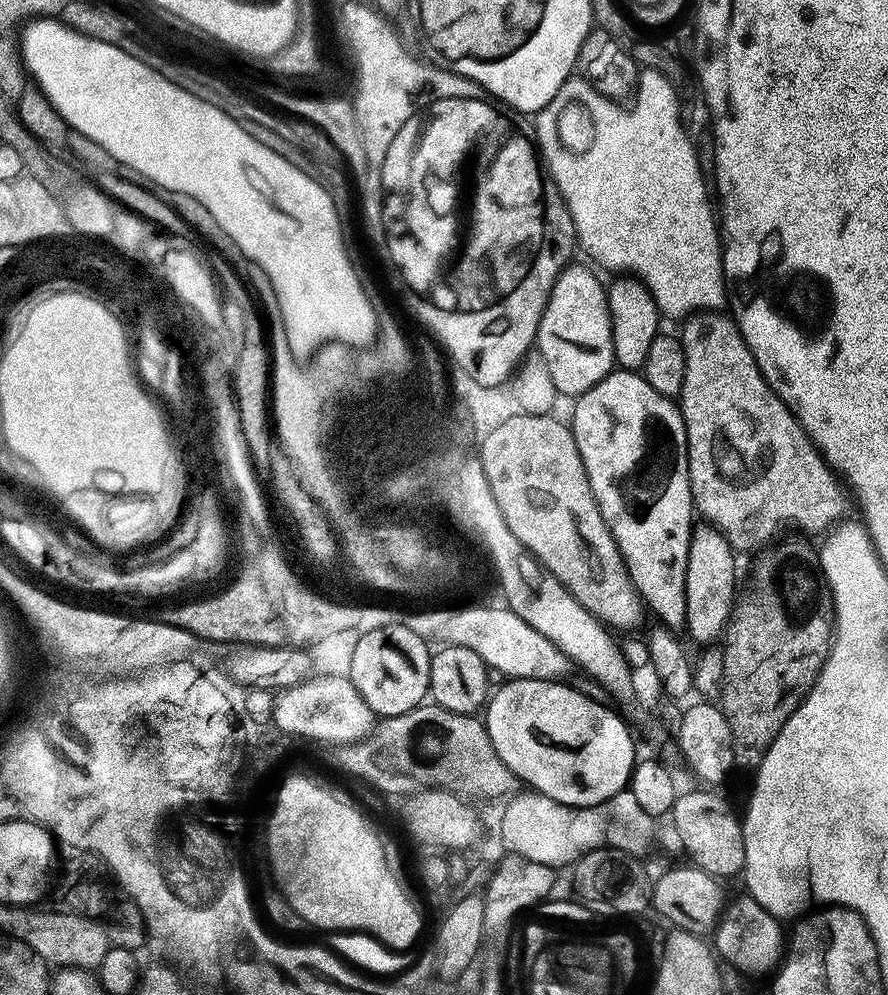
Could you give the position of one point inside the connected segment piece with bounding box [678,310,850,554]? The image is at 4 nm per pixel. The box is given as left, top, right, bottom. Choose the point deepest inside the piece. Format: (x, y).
(759, 472)

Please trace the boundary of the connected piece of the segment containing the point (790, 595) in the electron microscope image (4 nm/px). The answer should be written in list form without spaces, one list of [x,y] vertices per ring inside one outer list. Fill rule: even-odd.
[[[796,539],[800,540],[788,540],[785,544],[773,543],[755,557],[757,560],[752,568],[748,593],[745,594],[744,601],[742,596],[735,605],[722,640],[724,689],[718,705],[724,712],[733,736],[733,758],[737,769],[755,770],[760,767],[764,752],[772,745],[772,739],[782,730],[808,691],[816,685],[816,679],[832,651],[834,609],[832,597],[818,571],[818,552],[815,547],[811,548],[807,544],[807,539]]]

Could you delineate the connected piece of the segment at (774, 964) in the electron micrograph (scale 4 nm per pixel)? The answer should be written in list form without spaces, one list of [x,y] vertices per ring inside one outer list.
[[[741,894],[736,901],[729,903],[720,916],[714,929],[716,944],[714,952],[723,963],[734,966],[745,977],[764,976],[775,973],[784,959],[786,932],[780,929],[781,921],[771,916],[754,897]]]

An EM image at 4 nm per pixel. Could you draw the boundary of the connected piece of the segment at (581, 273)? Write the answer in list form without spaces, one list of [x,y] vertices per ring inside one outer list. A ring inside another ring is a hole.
[[[573,262],[558,274],[536,332],[538,351],[549,367],[561,397],[580,396],[590,390],[590,386],[606,378],[614,368],[606,284],[591,272],[593,269],[587,263],[584,264]]]

